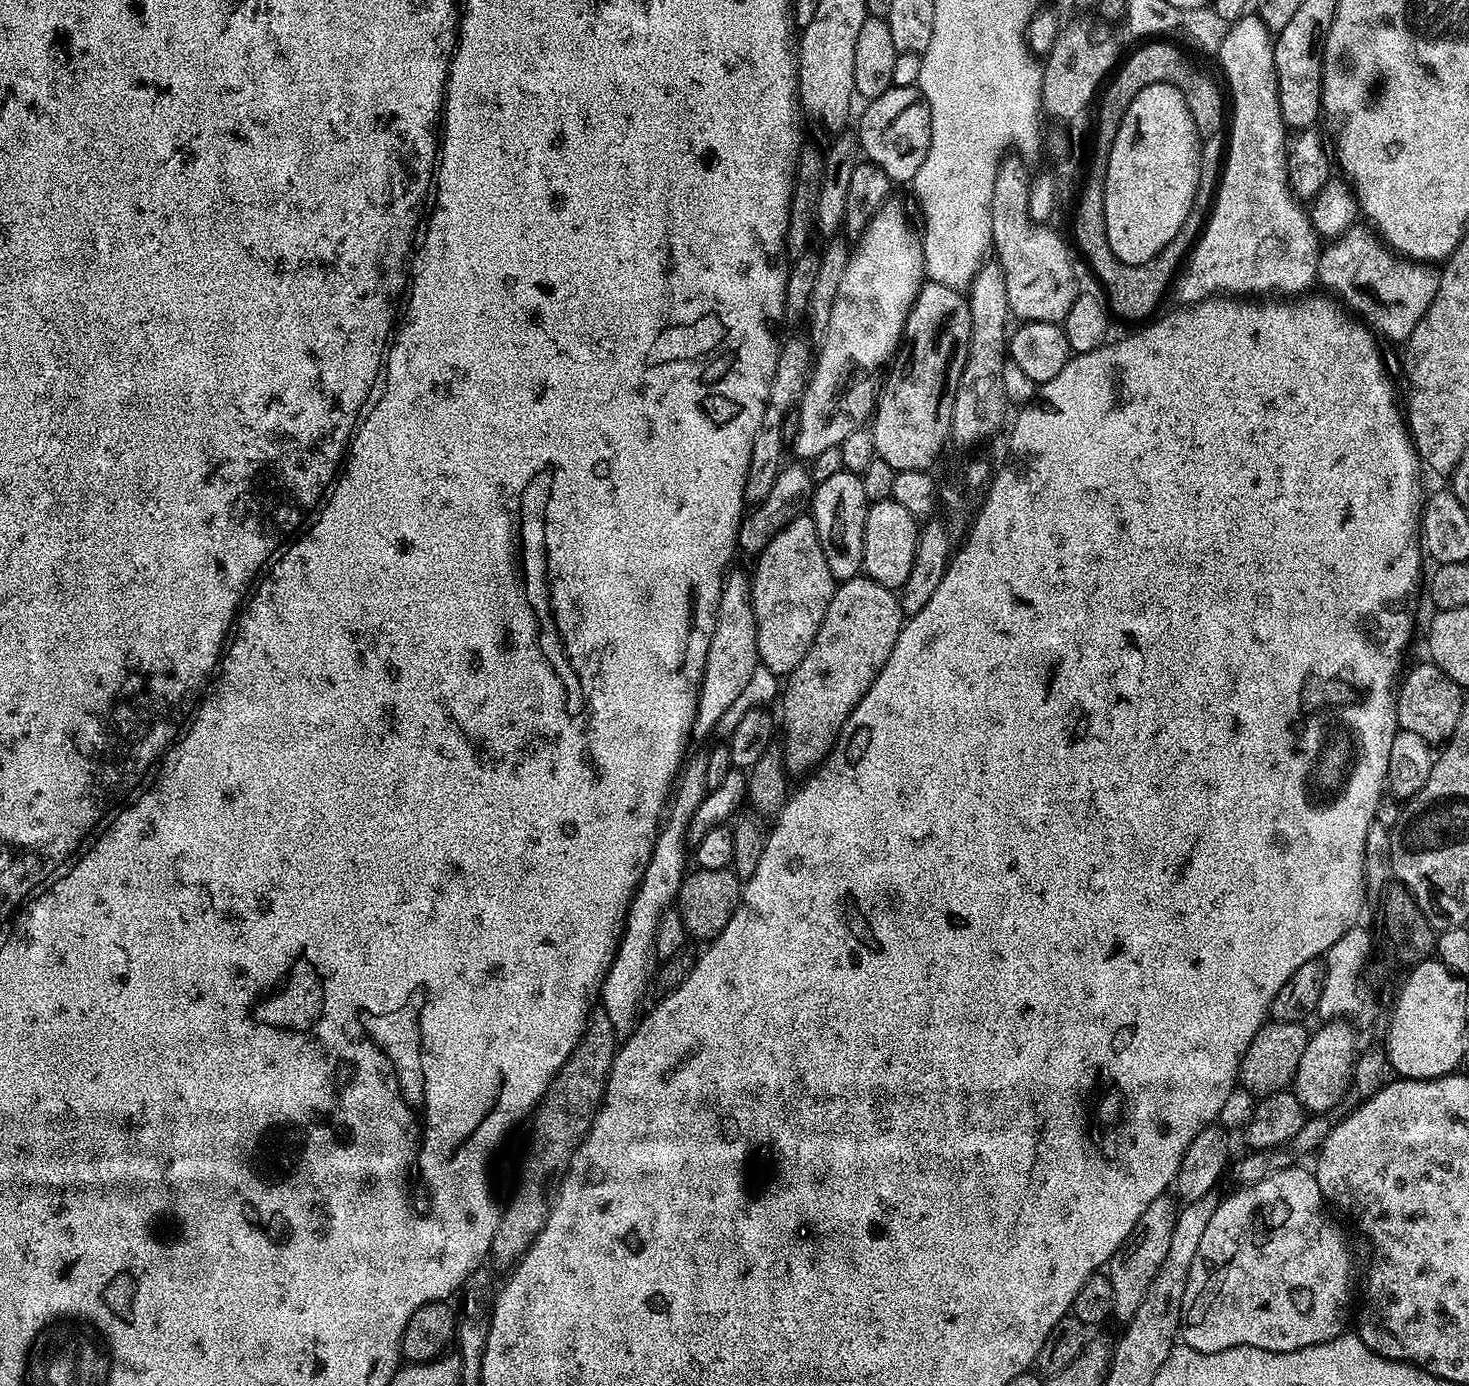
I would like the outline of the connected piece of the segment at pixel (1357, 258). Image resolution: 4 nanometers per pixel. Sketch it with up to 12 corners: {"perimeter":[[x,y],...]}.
{"perimeter":[[1353,226],[1316,274],[1383,339],[1404,342],[1440,273]]}

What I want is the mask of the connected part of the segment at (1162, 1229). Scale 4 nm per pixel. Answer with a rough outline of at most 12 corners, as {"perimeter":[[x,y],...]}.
{"perimeter":[[1177,1201],[1146,1206],[1108,1259],[1112,1316],[1132,1320],[1166,1262]]}

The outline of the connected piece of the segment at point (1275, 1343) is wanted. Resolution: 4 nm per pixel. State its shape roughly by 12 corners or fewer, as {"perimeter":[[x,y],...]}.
{"perimeter":[[1315,1175],[1225,1195],[1179,1339],[1302,1350],[1345,1331],[1348,1248]]}

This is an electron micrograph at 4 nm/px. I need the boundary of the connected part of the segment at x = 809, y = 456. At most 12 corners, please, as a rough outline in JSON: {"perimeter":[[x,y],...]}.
{"perimeter":[[902,201],[859,233],[798,405],[804,462],[869,423],[926,282]]}

